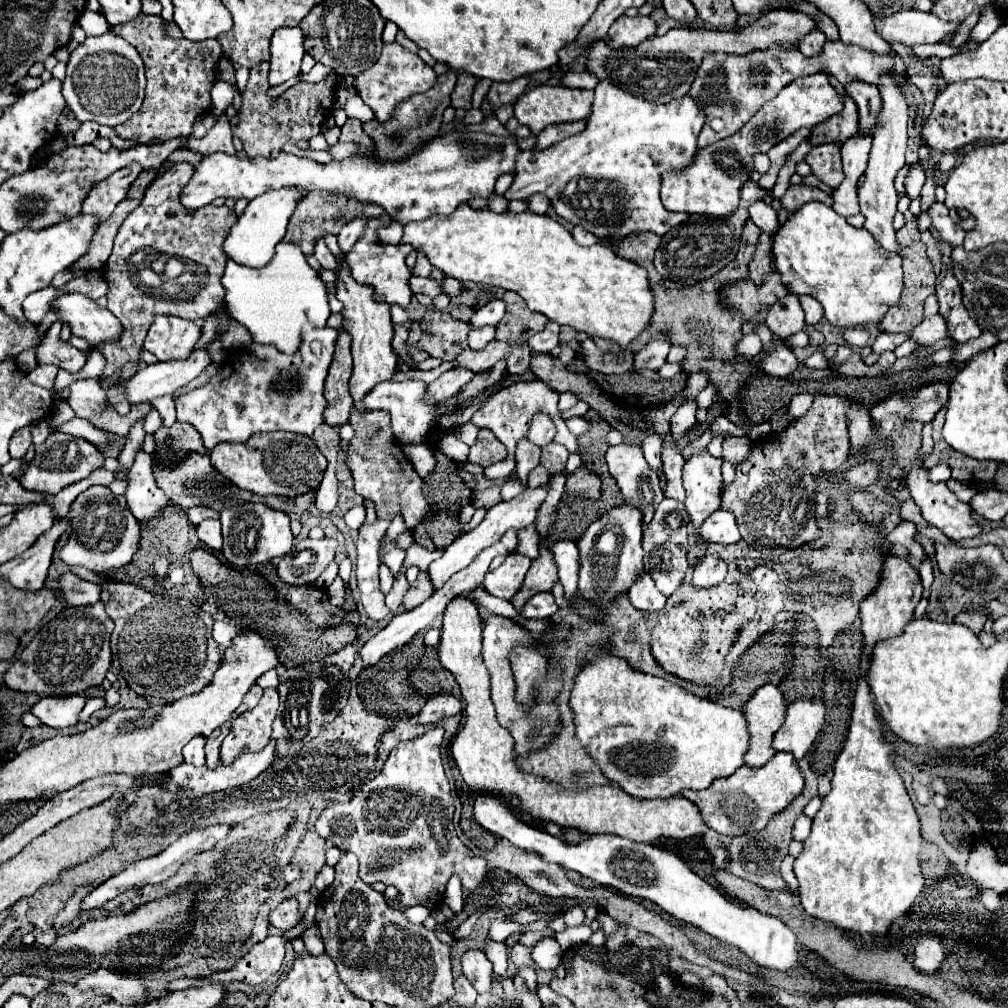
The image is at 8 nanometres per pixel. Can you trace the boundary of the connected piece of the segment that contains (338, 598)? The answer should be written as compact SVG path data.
M337 576L335 582L331 584L331 588L327 590L327 594L329 594L329 598L335 606L343 606L343 602L345 602L345 582Z

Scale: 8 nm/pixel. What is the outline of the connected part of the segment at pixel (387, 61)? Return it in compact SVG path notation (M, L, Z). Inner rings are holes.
M393 42L393 44L383 46L379 60L371 68L367 68L365 72L355 76L353 86L355 86L357 94L361 96L361 100L375 112L375 120L379 124L385 124L393 118L395 108L405 98L411 98L413 94L429 90L435 82L437 82L437 74L433 72L431 66L427 66L417 54L411 54L411 52L403 50L397 42Z

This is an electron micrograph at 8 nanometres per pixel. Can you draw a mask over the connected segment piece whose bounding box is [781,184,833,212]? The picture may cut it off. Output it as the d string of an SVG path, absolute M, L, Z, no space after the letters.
M799 184L799 186L789 186L787 194L781 198L781 204L785 210L793 212L797 208L801 208L805 202L811 202L811 200L819 200L819 202L825 202L827 206L833 204L833 198L829 194L825 194L823 190L819 188L813 188L813 186L805 186L805 184Z

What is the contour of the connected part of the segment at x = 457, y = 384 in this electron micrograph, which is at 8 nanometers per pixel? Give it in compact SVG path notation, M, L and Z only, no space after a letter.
M453 368L447 370L445 374L441 374L435 382L429 384L427 388L427 398L435 404L451 398L457 394L457 390L461 390L461 386L465 386L471 378L475 376L475 372L465 370L465 368Z

